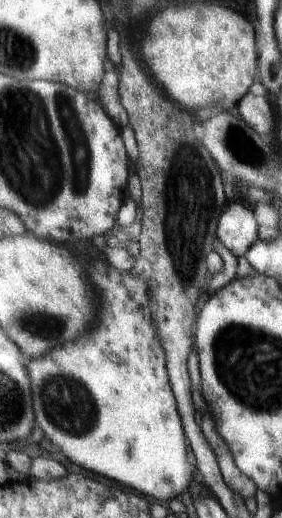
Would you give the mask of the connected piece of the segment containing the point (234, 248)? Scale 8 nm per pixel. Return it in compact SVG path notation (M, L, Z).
M238 200L230 201L228 210L220 219L218 239L237 258L245 256L259 237L253 208Z

